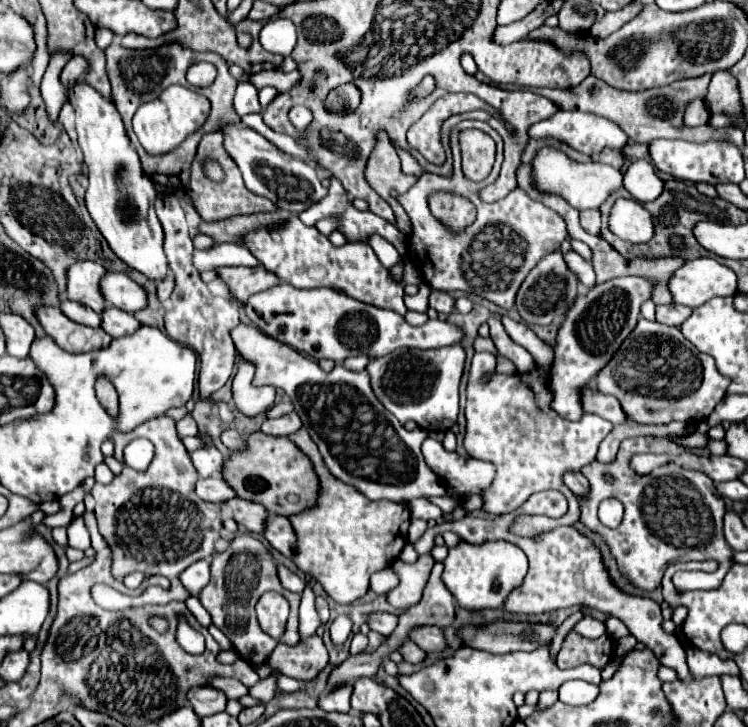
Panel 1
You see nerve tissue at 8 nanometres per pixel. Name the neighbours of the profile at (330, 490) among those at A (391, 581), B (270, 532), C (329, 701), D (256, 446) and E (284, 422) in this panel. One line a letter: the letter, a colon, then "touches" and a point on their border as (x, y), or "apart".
A: touches (376, 571)
B: touches (293, 534)
C: apart
D: touches (314, 473)
E: touches (295, 431)

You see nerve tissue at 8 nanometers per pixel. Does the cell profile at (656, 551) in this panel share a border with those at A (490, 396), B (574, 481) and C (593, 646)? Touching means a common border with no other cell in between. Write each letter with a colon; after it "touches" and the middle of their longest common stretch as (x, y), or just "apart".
A: touches (578, 507)
B: touches (587, 484)
C: apart

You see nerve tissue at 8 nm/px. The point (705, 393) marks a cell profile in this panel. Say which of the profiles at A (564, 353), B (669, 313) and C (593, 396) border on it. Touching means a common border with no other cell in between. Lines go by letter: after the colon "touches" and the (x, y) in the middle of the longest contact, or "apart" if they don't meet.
A: touches (616, 350)
B: touches (666, 324)
C: touches (614, 397)

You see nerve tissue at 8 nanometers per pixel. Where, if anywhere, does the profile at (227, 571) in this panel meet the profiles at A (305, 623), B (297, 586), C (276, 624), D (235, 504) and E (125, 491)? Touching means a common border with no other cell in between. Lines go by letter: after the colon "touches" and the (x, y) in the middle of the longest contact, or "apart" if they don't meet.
A: touches (298, 618)
B: touches (283, 585)
C: touches (287, 615)
D: touches (250, 534)
E: touches (186, 568)

